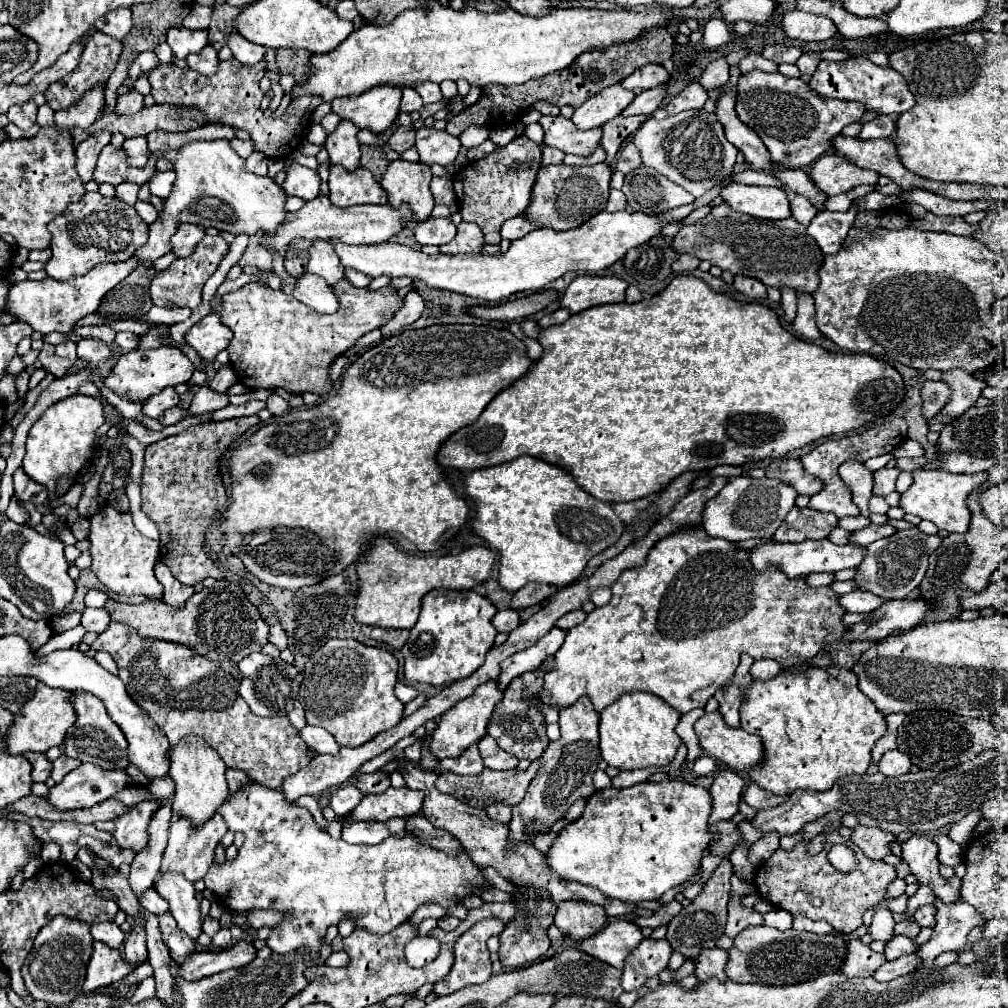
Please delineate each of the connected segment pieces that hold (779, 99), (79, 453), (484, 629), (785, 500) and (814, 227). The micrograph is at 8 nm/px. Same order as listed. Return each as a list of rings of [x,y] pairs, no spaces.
[[[750,71],[738,79],[736,113],[742,123],[758,133],[772,161],[782,167],[800,169],[816,161],[830,149],[830,139],[840,135],[846,125],[860,121],[864,111],[866,107],[862,103],[824,99],[802,79],[790,79],[780,73]]]
[[[70,395],[66,399],[56,401],[50,405],[44,415],[32,425],[26,441],[26,455],[24,455],[24,471],[28,477],[44,483],[50,491],[50,499],[54,497],[54,487],[60,475],[70,475],[72,479],[78,475],[82,467],[86,467],[94,455],[94,441],[96,429],[104,423],[104,407],[100,399],[88,395]]]
[[[434,589],[426,593],[420,617],[410,629],[410,639],[402,647],[406,679],[410,683],[450,685],[472,675],[484,663],[486,653],[494,645],[494,637],[498,633],[490,621],[494,613],[496,607],[472,589]]]
[[[734,477],[726,483],[726,487],[706,503],[702,515],[702,527],[710,537],[722,537],[728,541],[746,541],[754,537],[772,539],[774,531],[784,521],[786,513],[794,507],[794,499],[798,497],[796,489],[778,481],[778,479],[752,479],[752,477]]]
[[[852,204],[846,213],[820,211],[808,225],[808,235],[816,239],[820,249],[828,255],[836,255],[850,231],[852,217],[856,217],[857,207]]]

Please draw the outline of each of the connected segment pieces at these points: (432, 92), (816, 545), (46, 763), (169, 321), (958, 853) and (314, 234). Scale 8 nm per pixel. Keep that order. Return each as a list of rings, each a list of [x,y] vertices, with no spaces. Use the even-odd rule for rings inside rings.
[[[432,81],[418,83],[418,85],[414,87],[414,91],[422,97],[424,103],[436,103],[436,101],[442,101],[442,93],[440,93],[440,85],[438,85],[438,83],[432,83]]]
[[[828,539],[822,541],[804,541],[804,543],[766,543],[760,547],[754,547],[750,553],[750,563],[756,571],[764,571],[770,565],[778,565],[788,577],[808,575],[808,573],[836,573],[848,567],[858,567],[866,557],[866,547],[858,545],[844,545],[838,547],[830,543]]]
[[[26,753],[24,757],[32,763],[32,779],[44,783],[52,773],[52,761],[44,753]]]
[[[154,305],[148,313],[144,314],[139,319],[142,321],[163,323],[172,326],[186,320],[191,314],[192,310],[189,308],[168,309]]]
[[[940,833],[940,835],[936,835],[934,837],[934,841],[938,843],[938,847],[940,847],[940,853],[938,853],[938,859],[940,859],[940,863],[946,863],[946,865],[958,865],[958,863],[962,863],[962,857],[964,857],[964,847],[960,847],[958,843],[954,843],[954,841],[950,841],[948,839],[948,835],[944,835],[944,833]]]
[[[316,197],[308,203],[304,203],[302,209],[296,213],[286,213],[286,219],[280,223],[278,233],[272,237],[260,239],[260,245],[272,255],[274,272],[280,276],[284,285],[282,291],[292,295],[295,279],[290,276],[280,261],[284,261],[284,253],[288,245],[296,239],[340,239],[346,245],[378,245],[388,241],[392,235],[396,235],[406,225],[412,225],[412,213],[408,211],[408,205],[402,205],[400,209],[394,209],[390,205],[356,205],[356,207],[336,207],[328,201],[328,197]]]

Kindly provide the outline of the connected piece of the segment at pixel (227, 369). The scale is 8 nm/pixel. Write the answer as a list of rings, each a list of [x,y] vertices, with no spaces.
[[[223,365],[207,386],[216,392],[227,394],[226,392],[235,381],[237,381],[235,371],[229,365]]]

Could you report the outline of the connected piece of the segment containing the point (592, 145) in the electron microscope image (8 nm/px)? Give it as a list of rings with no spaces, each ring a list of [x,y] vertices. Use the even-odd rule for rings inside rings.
[[[562,115],[558,117],[542,117],[540,125],[544,127],[546,135],[546,145],[556,147],[564,153],[572,155],[592,155],[594,149],[600,145],[602,129],[592,129],[592,131],[580,131],[570,119],[564,119]]]

